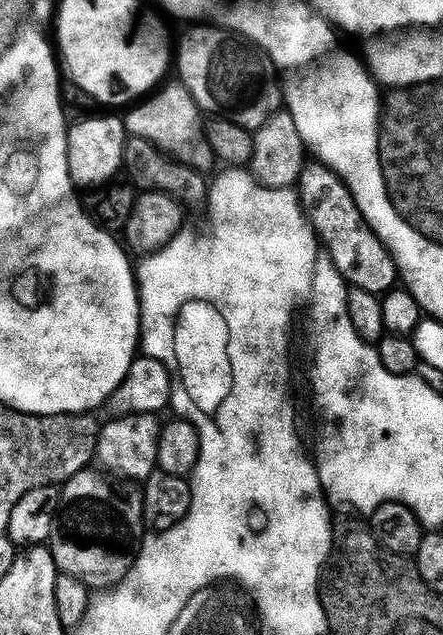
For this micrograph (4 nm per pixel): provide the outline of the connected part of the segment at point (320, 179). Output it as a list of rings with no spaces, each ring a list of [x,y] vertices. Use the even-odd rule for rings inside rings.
[[[317,160],[304,165],[302,174],[299,175],[296,183],[296,193],[301,201],[302,210],[310,222],[310,226],[318,236],[321,249],[330,255],[330,259],[336,264],[339,272],[346,277],[346,281],[351,287],[364,292],[372,292],[379,296],[395,289],[397,282],[394,281],[399,281],[400,271],[394,262],[394,258],[391,256],[390,251],[387,250],[386,245],[378,239],[374,229],[366,224],[366,220],[362,217],[352,192],[334,171],[329,170],[327,166],[323,166]]]

